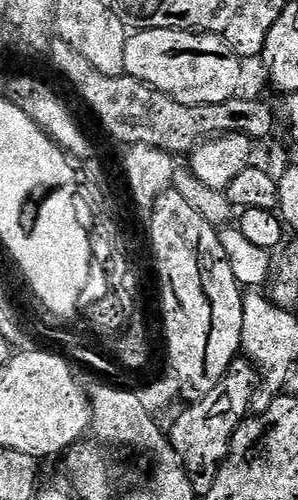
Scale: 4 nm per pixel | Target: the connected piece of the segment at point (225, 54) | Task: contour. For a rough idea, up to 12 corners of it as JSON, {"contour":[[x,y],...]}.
{"contour":[[210,32],[128,35],[125,73],[182,104],[232,99],[240,57]]}

